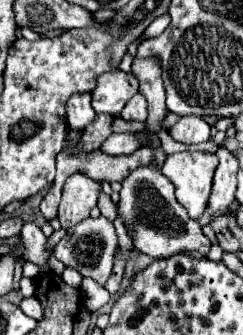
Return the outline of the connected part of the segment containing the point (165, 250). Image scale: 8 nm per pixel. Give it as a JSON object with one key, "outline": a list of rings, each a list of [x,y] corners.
{"outline":[[[140,166],[122,182],[118,208],[126,230],[132,234],[134,248],[152,258],[168,258],[180,252],[200,252],[206,256],[210,240],[202,234],[200,224],[184,212],[184,206],[176,200],[174,192],[174,184],[154,166]]]}

